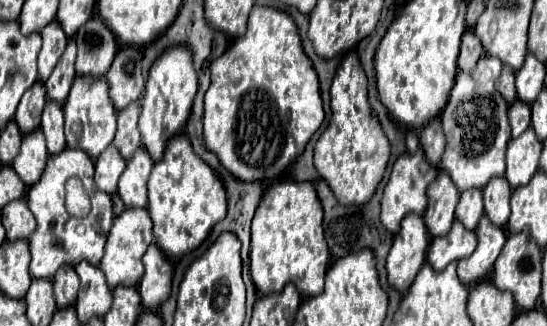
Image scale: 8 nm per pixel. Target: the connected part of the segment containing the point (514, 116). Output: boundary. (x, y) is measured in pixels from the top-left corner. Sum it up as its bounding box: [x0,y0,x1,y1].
[508,100,530,138]

